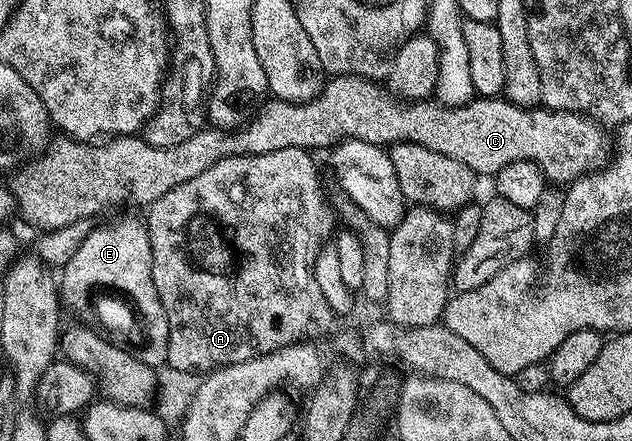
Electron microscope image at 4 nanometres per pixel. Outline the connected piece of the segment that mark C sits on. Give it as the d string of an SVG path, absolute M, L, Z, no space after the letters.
M331 76L324 83L323 88L311 100L302 100L299 104L294 104L289 100L268 99L268 104L248 122L244 128L235 128L230 132L227 128L203 128L200 127L192 136L185 138L185 142L180 142L178 146L169 146L162 148L161 146L149 146L149 142L134 136L119 136L112 139L110 142L80 142L70 138L59 138L50 145L46 156L38 163L39 169L31 173L27 178L27 185L17 192L17 206L23 216L38 230L50 230L53 228L64 228L73 222L90 221L90 216L99 216L106 208L115 208L118 204L143 204L142 206L150 206L153 202L157 202L157 198L161 198L161 194L169 194L169 190L173 190L177 186L181 186L181 182L189 182L189 178L197 178L197 174L205 174L205 170L209 170L209 166L213 166L217 162L221 162L225 158L233 158L234 156L252 156L253 154L269 154L273 150L289 150L290 148L306 148L308 150L316 150L315 148L330 149L332 146L339 143L341 140L360 140L361 142L369 142L370 144L378 144L380 146L390 146L393 144L416 144L417 146L425 146L425 150L437 150L437 154L445 154L445 158L453 158L453 162L461 162L465 166L469 166L469 170L478 174L480 177L494 177L495 173L502 170L505 166L509 166L511 162L521 162L528 160L533 162L543 172L544 177L552 185L564 186L570 185L580 177L585 177L588 174L596 173L609 164L609 157L613 152L613 140L607 137L608 129L600 124L598 120L592 120L590 116L583 116L579 112L558 112L552 108L522 108L511 103L506 98L472 98L467 104L441 104L434 99L426 100L404 100L400 98L390 87L384 86L382 83L366 80L364 76Z

